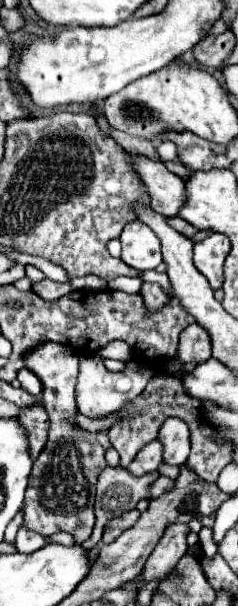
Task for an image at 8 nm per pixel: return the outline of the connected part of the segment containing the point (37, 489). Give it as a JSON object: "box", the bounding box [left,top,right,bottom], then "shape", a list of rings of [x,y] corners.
{"box":[23,345,111,545],"shape":[[[39,345],[35,353],[27,353],[27,369],[31,369],[43,383],[43,405],[51,419],[49,441],[41,451],[39,459],[33,463],[29,477],[29,487],[25,493],[25,521],[23,527],[37,531],[43,537],[51,537],[57,531],[67,531],[73,535],[75,543],[81,545],[89,539],[95,513],[95,485],[99,473],[107,467],[105,451],[111,447],[111,441],[103,433],[89,433],[79,429],[73,423],[77,413],[75,409],[75,383],[79,371],[79,357],[67,345]]]}

